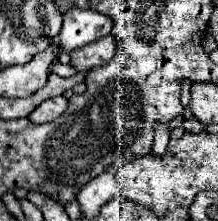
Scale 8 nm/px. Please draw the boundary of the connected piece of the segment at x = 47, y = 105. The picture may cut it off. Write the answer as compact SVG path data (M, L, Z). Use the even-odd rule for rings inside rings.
M55 96L49 98L45 102L41 102L33 112L31 112L31 120L35 120L35 124L43 124L49 120L55 120L57 116L61 116L67 110L67 98L65 96Z

